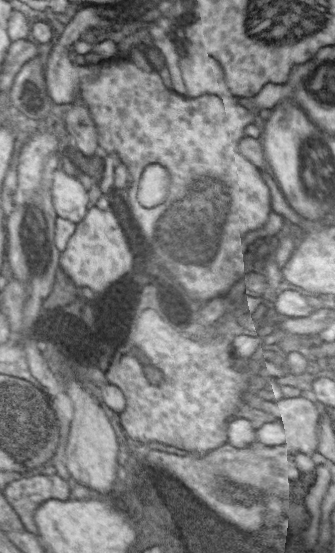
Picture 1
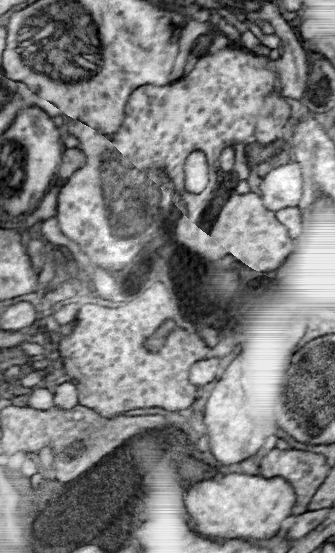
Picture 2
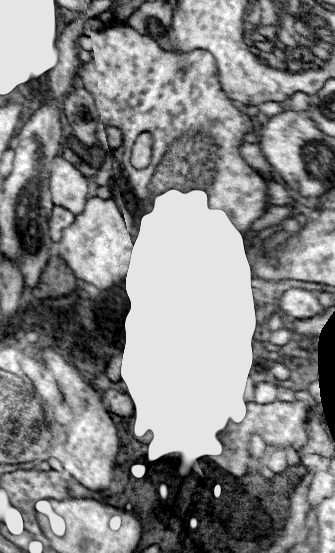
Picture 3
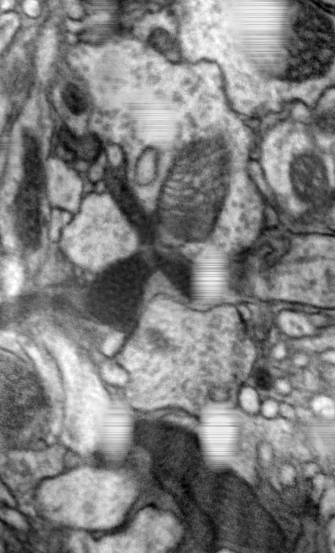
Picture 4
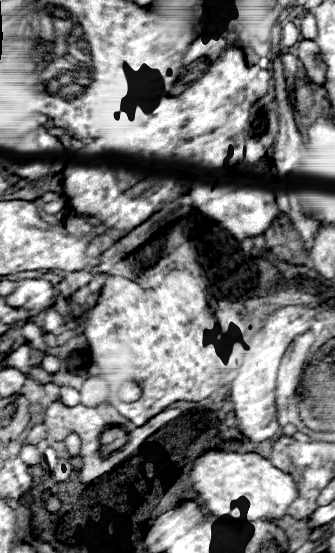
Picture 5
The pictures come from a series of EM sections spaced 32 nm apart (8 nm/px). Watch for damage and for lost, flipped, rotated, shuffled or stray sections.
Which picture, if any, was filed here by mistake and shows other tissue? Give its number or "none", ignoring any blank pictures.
none

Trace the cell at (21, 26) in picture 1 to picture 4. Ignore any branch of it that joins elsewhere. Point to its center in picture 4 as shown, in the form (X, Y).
(9, 2)

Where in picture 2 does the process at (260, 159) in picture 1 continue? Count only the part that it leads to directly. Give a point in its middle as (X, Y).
(70, 159)

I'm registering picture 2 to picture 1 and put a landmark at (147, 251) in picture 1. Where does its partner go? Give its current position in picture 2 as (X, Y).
(165, 224)

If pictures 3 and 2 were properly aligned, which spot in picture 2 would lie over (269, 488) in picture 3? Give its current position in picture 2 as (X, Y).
(36, 489)

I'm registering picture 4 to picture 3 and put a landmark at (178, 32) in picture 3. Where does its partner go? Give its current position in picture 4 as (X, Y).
(185, 45)

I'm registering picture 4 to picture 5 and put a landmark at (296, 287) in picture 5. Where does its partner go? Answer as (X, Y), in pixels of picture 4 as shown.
(44, 304)

